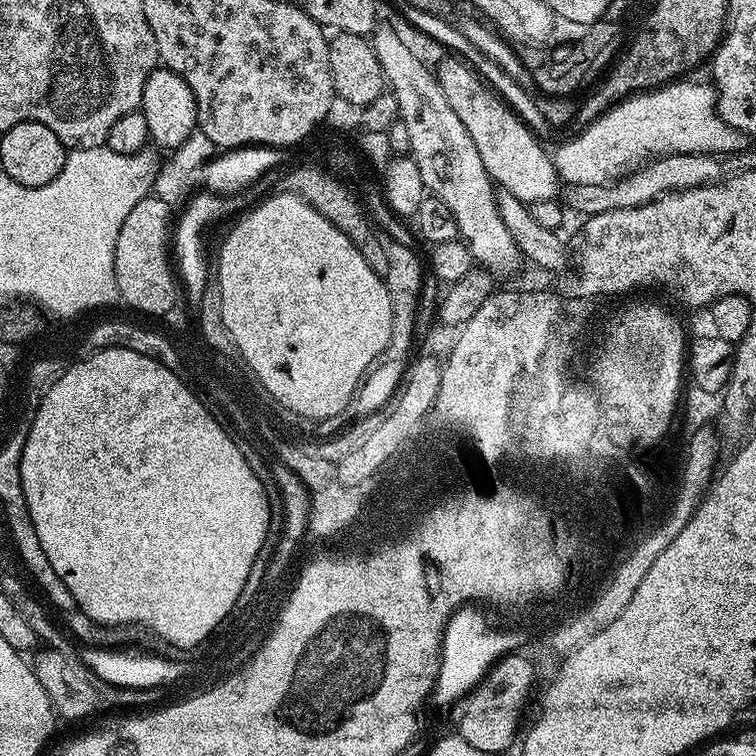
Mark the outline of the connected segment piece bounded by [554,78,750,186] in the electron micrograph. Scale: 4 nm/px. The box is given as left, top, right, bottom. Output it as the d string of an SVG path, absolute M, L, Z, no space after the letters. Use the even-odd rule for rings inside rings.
M681 78L661 88L653 88L647 92L637 92L627 100L612 105L603 112L593 124L577 131L573 140L568 140L557 152L554 152L554 163L560 179L565 185L581 184L582 186L598 186L619 180L625 174L641 167L649 159L657 156L672 156L676 152L707 152L721 158L743 152L749 147L749 137L743 132L734 130L720 117L716 110L716 93L710 90L707 83L699 84L693 78Z

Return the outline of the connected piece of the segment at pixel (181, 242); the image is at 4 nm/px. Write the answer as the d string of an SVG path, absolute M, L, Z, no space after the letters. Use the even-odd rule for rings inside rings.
M270 171L254 181L251 187L231 198L205 190L197 191L197 196L185 206L184 213L181 216L179 213L174 224L174 268L178 273L178 284L183 295L185 292L186 295L193 296L193 301L198 302L203 298L204 287L210 283L210 256L208 260L207 254L204 253L204 231L207 230L208 223L211 220L224 220L227 216L235 217L245 210L255 208L273 195L277 177L275 171Z

